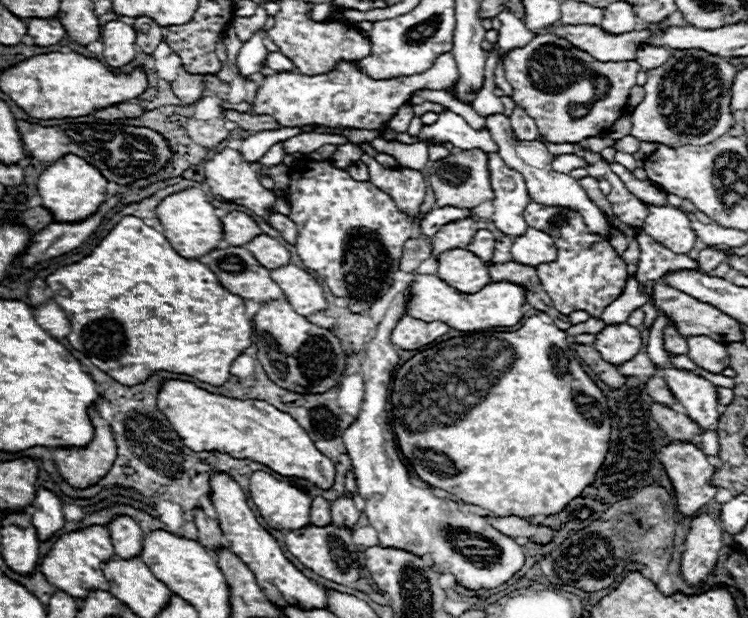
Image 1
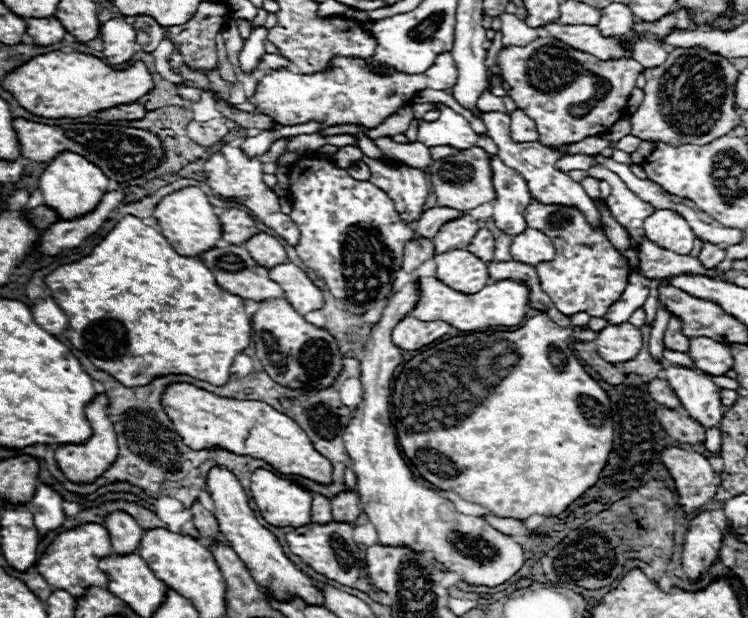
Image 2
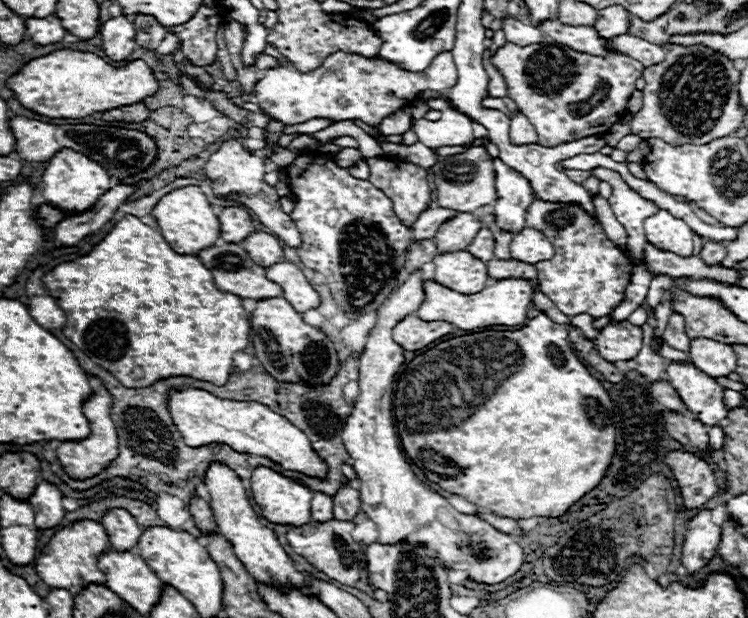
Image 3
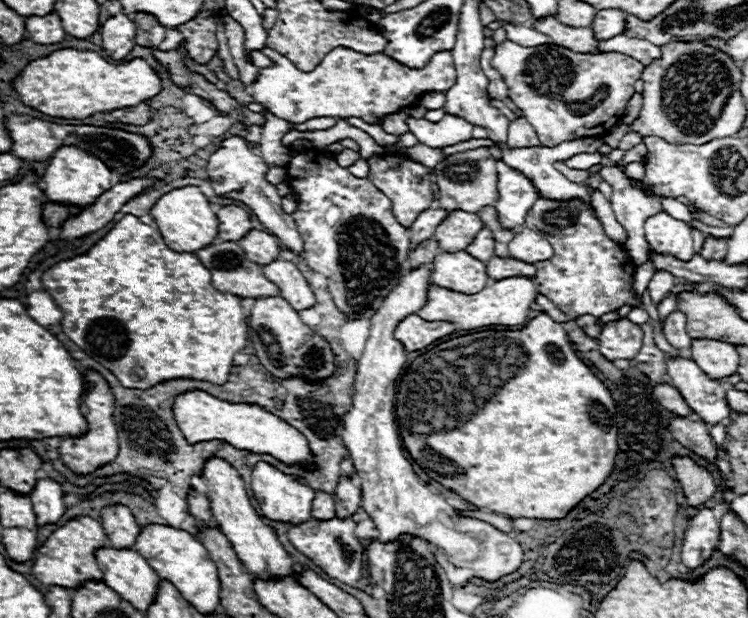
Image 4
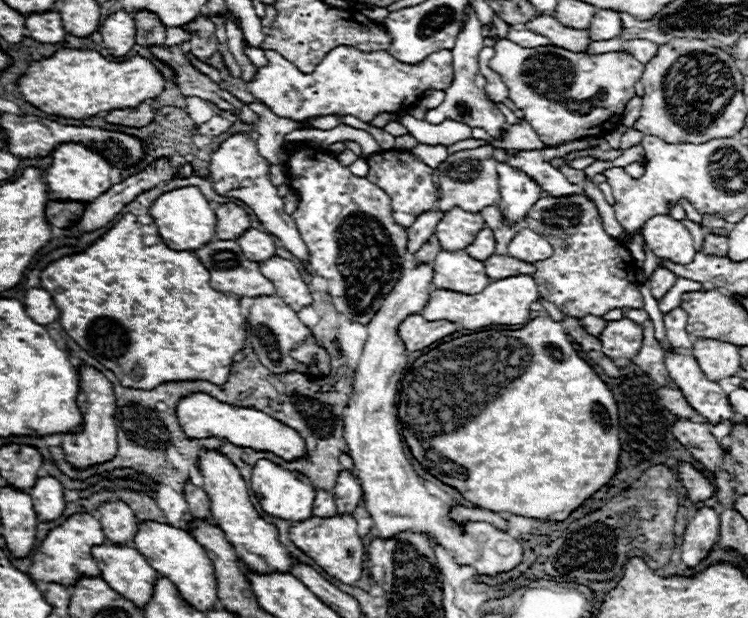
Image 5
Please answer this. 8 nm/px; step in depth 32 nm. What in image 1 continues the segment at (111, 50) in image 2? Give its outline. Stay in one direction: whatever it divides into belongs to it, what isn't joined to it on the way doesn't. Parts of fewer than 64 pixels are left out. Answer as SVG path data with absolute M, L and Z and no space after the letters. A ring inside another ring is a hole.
M112 20L102 26L102 44L104 60L112 68L126 66L138 52L134 28L120 20Z

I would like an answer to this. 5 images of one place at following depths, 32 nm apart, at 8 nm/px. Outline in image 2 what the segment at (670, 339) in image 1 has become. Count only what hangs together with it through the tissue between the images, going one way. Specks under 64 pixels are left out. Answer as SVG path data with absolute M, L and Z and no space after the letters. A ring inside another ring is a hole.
M670 316L668 328L664 332L664 346L670 350L678 350L678 352L688 352L690 348L688 336L682 334L682 320L676 316Z

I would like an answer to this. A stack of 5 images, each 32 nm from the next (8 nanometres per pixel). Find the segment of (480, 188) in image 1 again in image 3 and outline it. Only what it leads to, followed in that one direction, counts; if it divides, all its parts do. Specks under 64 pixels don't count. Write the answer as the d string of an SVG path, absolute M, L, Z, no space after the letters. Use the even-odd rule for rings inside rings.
M482 146L468 148L462 154L446 156L432 168L432 176L436 184L436 194L438 194L438 206L442 208L472 212L498 198L496 182L494 182L494 160Z

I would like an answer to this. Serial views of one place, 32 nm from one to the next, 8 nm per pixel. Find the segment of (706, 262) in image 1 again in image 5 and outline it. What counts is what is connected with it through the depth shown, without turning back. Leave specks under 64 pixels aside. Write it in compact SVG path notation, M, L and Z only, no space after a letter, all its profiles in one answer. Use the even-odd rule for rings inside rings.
M712 232L706 234L702 250L710 252L710 254L728 254L728 236L712 234Z

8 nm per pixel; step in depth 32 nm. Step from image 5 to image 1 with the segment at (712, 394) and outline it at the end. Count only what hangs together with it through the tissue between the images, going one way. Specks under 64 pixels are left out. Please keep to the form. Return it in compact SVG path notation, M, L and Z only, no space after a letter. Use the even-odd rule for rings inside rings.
M664 368L662 376L668 388L674 392L678 404L694 422L700 424L702 430L712 430L718 426L718 392L712 382L694 372L678 368Z

